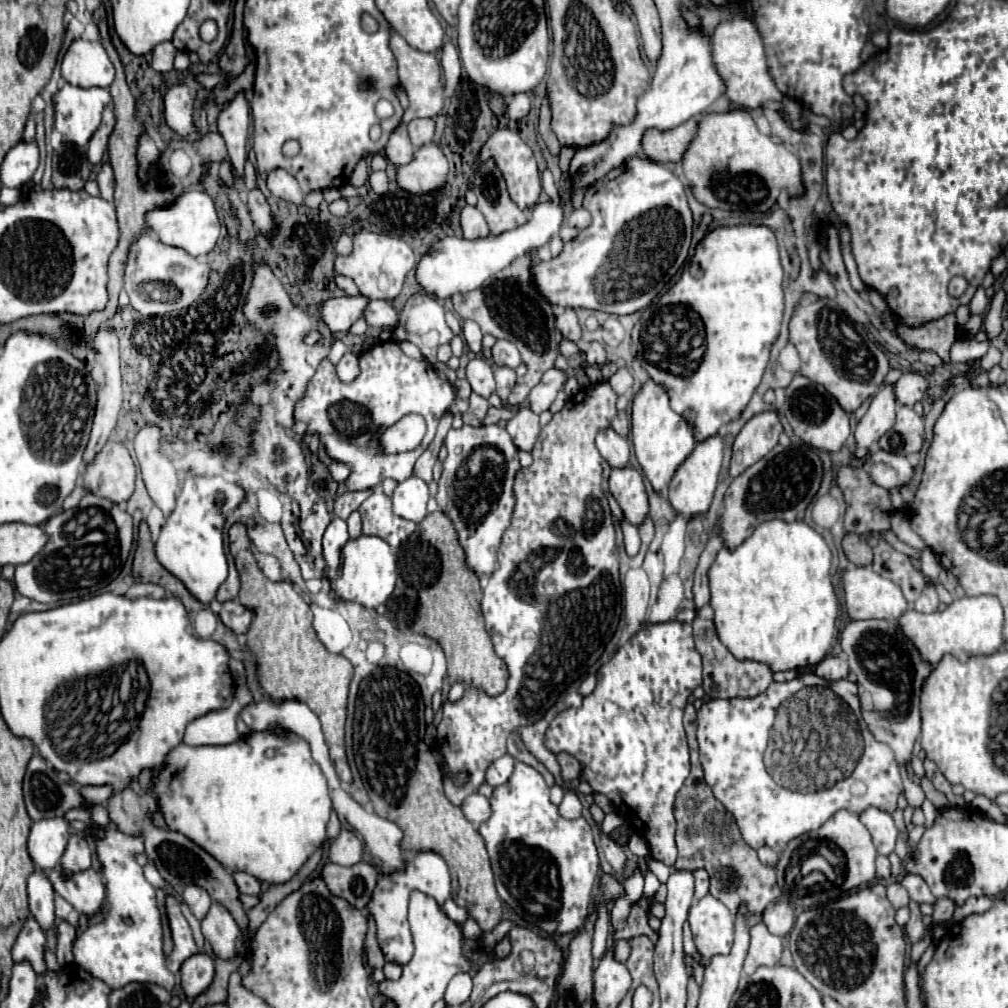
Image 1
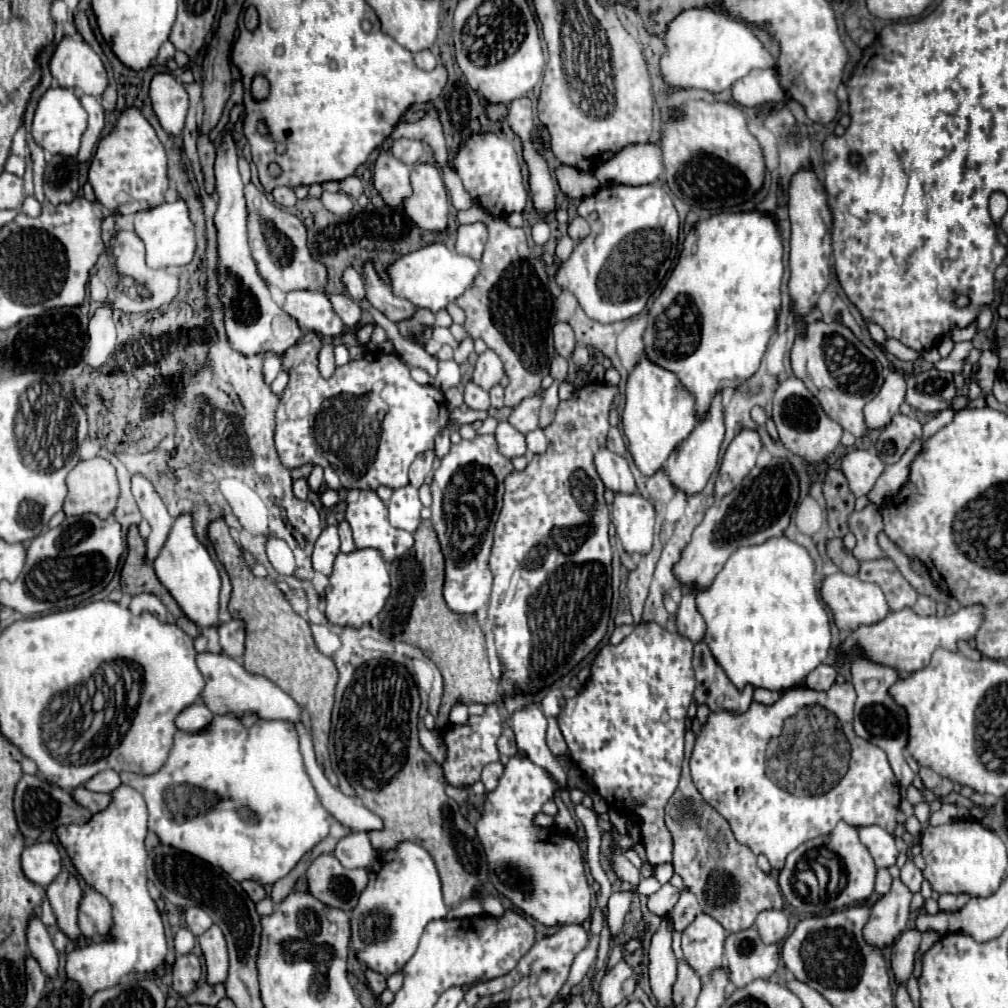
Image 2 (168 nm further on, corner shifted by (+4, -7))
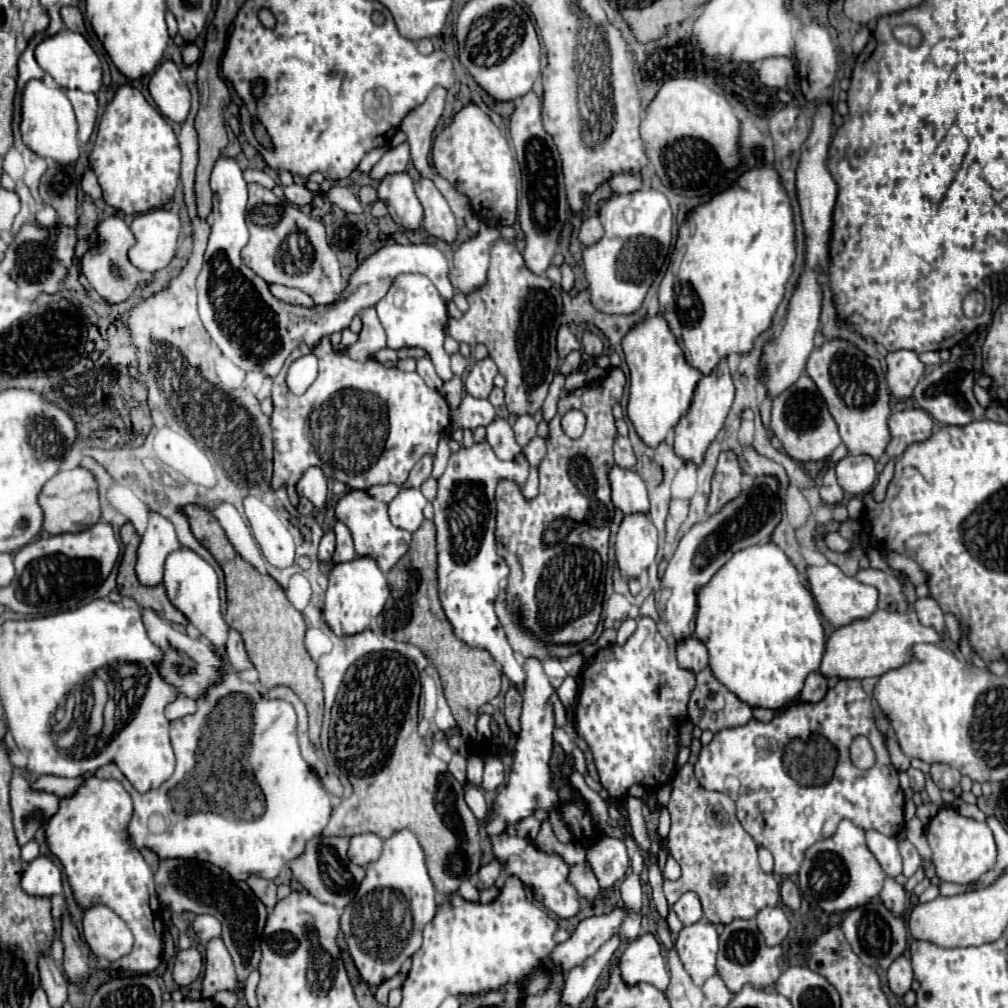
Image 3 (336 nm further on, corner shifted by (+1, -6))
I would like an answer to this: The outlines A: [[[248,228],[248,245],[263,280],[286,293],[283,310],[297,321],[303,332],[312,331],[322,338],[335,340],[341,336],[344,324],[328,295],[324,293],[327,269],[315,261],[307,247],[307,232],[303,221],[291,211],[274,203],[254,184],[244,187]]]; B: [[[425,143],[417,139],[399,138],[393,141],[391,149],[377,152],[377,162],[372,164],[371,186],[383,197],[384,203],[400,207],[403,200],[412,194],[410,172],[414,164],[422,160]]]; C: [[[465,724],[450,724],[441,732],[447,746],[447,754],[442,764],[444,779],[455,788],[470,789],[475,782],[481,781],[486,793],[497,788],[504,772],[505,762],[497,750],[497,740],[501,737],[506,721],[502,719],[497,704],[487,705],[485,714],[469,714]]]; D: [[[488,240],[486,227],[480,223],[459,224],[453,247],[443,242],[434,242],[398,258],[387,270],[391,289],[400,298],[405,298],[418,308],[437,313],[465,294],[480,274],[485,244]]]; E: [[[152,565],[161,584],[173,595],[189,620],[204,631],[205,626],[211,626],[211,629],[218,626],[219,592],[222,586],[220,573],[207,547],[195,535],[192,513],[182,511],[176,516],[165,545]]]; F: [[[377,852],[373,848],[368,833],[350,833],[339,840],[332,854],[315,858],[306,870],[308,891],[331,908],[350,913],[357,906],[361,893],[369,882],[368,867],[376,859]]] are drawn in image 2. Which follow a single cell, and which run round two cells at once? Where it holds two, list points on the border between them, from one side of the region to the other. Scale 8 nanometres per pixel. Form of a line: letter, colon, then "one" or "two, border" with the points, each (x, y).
A: two, border (323, 291), (295, 289), (286, 293)
B: two, border (391, 149), (390, 151), (396, 157), (411, 167)
C: two, border (500, 760), (486, 764), (481, 770), (480, 780)
D: two, border (453, 247), (459, 253), (468, 254), (479, 259)
E: one
F: two, border (331, 855), (345, 867), (367, 867)

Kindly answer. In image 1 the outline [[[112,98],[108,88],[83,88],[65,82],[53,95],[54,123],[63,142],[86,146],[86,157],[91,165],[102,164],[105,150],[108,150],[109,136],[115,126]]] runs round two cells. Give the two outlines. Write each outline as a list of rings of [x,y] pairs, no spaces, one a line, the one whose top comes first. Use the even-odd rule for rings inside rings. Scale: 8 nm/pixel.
[[[65,82],[61,89],[53,95],[54,128],[63,137],[63,142],[87,146],[89,139],[101,125],[102,111],[111,102],[112,98],[108,88],[83,88]]]
[[[107,104],[102,111],[101,125],[93,133],[86,146],[86,157],[91,165],[102,164],[102,157],[105,150],[108,150],[109,136],[115,126],[112,104]]]

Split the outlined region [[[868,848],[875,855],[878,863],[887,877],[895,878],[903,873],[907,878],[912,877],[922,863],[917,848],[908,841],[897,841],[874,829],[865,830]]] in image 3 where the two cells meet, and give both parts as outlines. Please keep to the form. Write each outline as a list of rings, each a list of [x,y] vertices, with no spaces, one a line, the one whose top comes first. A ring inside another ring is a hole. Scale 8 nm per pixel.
[[[874,829],[865,830],[868,848],[875,855],[887,877],[895,878],[903,873],[903,857],[898,850],[897,839]]]
[[[908,839],[897,841],[897,844],[900,856],[903,857],[903,875],[910,878],[919,869],[923,859],[921,859],[917,848]]]

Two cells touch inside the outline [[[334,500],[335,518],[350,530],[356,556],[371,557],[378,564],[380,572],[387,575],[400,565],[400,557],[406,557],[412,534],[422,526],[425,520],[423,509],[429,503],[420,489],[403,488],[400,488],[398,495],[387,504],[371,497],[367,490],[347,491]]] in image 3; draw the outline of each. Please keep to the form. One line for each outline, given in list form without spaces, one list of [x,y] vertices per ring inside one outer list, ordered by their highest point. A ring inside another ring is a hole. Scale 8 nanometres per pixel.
[[[400,488],[398,495],[390,501],[390,521],[396,528],[413,534],[425,520],[423,509],[428,500],[420,489]]]
[[[367,490],[347,491],[334,500],[335,518],[350,530],[356,556],[371,557],[378,564],[381,573],[390,575],[391,570],[400,565],[398,559],[406,557],[412,540],[410,532],[396,528],[390,521],[390,507],[388,507],[390,503],[377,501]]]

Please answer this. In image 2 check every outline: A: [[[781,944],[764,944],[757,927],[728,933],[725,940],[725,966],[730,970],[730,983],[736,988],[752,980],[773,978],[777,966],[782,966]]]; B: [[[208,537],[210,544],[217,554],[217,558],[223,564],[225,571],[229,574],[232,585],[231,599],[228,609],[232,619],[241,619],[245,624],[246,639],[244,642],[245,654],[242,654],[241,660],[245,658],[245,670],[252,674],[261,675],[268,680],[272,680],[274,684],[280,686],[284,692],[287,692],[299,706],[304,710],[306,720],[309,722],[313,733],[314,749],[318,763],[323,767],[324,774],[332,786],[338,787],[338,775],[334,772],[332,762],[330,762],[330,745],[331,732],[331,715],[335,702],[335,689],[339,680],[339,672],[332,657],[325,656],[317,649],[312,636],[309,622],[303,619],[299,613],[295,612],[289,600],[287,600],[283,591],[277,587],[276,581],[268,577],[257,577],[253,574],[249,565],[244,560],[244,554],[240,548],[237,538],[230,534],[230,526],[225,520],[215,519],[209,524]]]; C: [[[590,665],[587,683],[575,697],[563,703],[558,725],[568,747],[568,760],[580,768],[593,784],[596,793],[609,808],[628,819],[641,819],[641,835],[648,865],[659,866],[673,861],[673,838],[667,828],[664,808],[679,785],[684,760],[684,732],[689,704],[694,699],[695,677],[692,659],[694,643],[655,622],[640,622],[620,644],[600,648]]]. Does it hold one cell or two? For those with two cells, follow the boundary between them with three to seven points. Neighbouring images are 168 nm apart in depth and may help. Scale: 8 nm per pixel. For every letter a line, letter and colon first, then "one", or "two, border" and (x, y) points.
A: one
B: one
C: one

